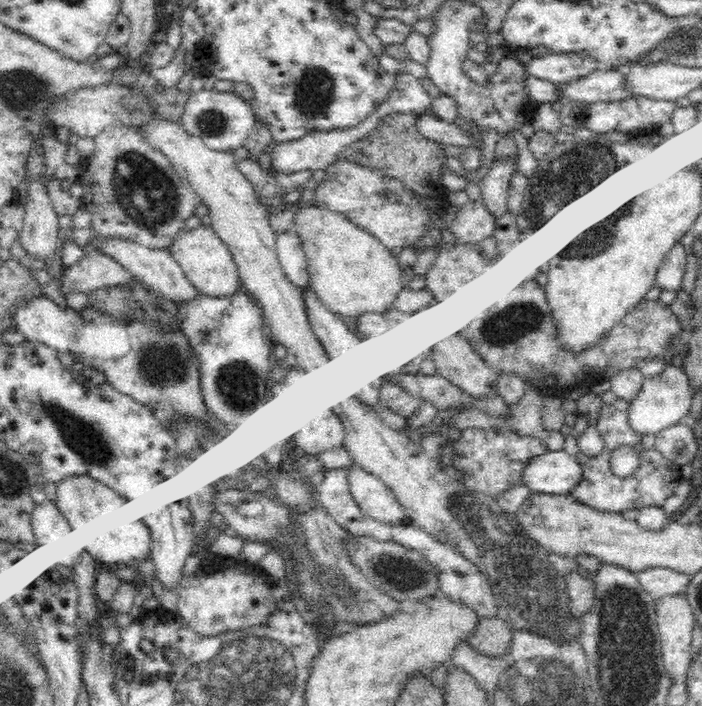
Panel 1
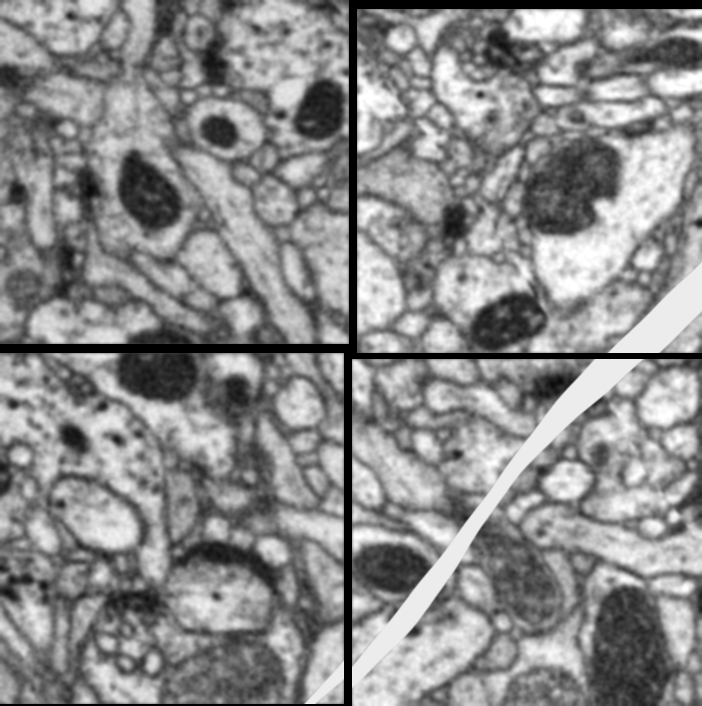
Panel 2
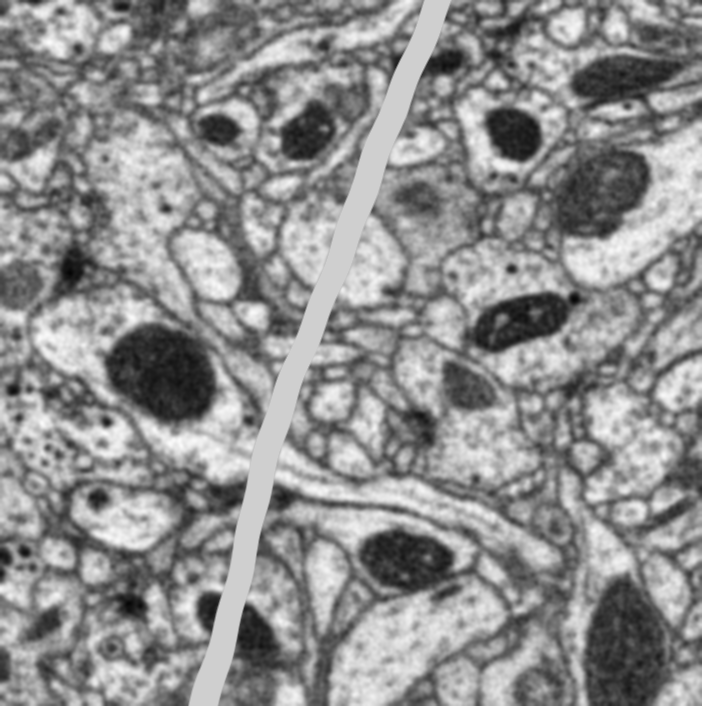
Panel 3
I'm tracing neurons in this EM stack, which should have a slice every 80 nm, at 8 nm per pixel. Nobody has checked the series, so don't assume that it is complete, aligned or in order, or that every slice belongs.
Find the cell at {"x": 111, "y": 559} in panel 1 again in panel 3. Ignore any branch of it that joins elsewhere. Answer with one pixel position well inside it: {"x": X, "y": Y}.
{"x": 121, "y": 520}

